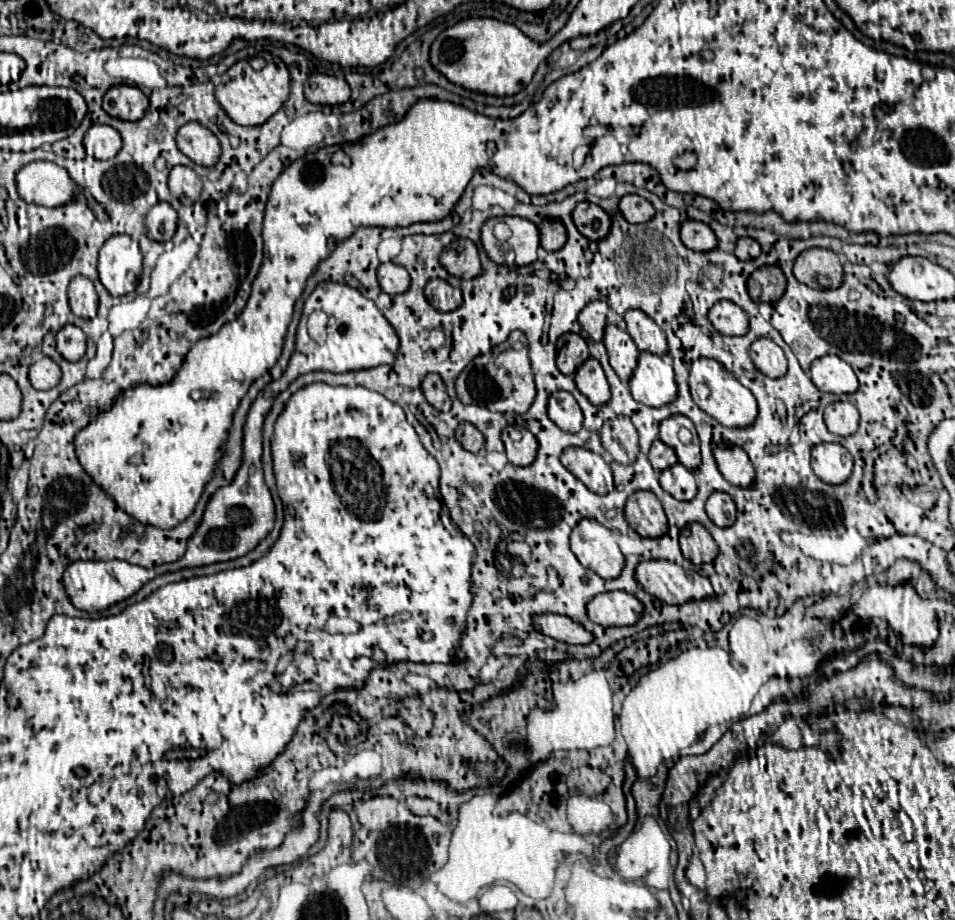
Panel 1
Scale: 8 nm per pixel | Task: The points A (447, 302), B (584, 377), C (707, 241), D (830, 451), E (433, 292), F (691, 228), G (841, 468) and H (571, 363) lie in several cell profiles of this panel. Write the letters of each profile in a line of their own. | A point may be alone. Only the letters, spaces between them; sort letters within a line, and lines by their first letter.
A E
B
C F
D G
H

